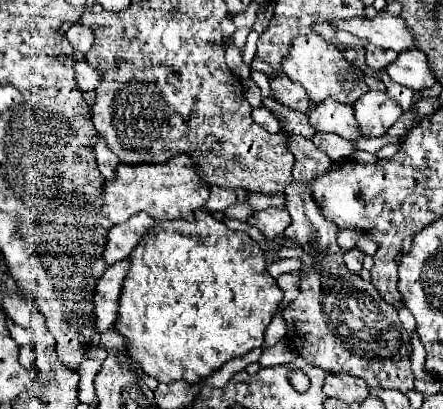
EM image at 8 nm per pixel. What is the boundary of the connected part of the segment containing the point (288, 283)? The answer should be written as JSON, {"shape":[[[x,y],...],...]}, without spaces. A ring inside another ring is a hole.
{"shape":[[[281,274],[279,278],[277,278],[277,284],[279,284],[279,288],[283,290],[283,294],[285,294],[285,298],[283,298],[283,302],[293,302],[295,298],[297,298],[297,282],[299,282],[299,276],[297,274]]]}

